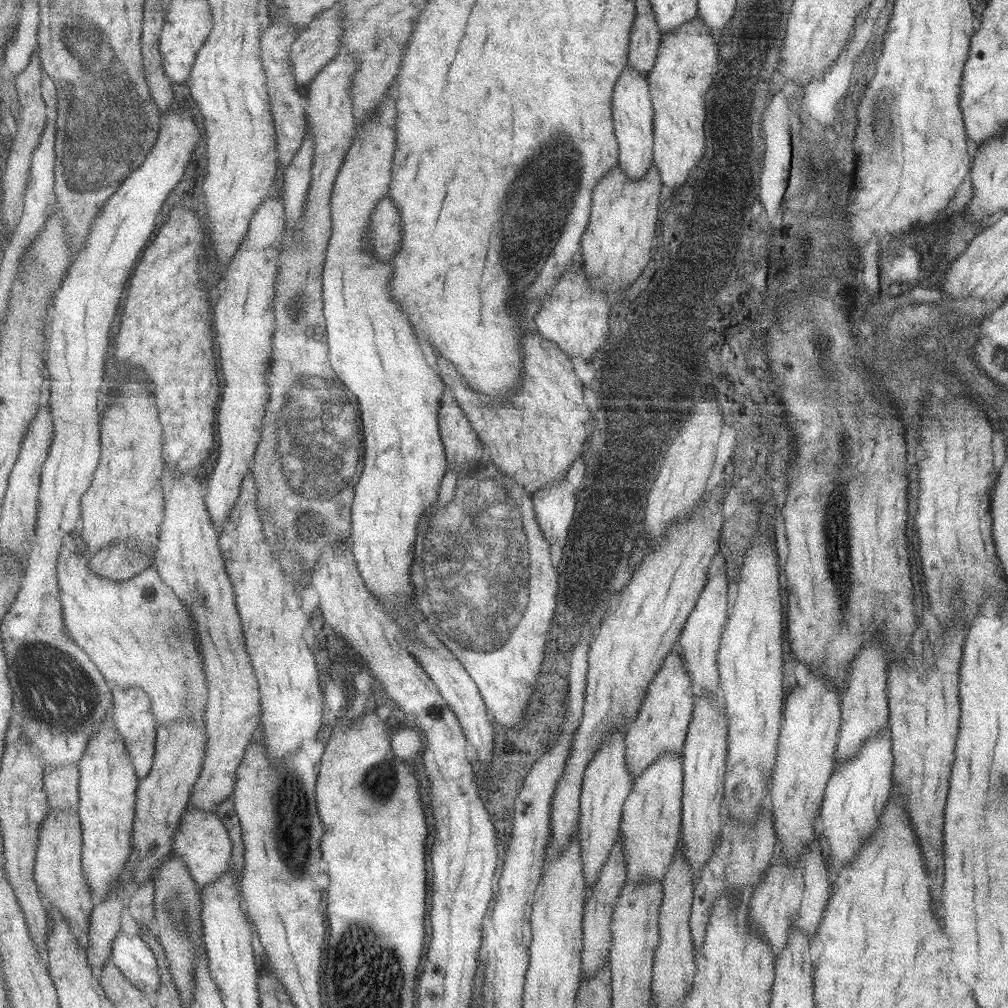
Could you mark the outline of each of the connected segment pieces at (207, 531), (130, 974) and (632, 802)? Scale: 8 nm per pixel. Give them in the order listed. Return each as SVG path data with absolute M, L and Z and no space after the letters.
M167 469L164 472L162 484L164 485L166 500L166 517L162 524L160 543L155 554L155 567L161 578L178 594L184 605L191 613L194 629L198 634L198 646L205 661L205 675L209 685L209 700L206 708L205 730L209 737L208 752L204 770L191 796L191 807L207 809L217 812L218 805L234 795L238 779L238 768L246 755L246 748L252 743L253 734L262 722L264 709L260 684L256 670L252 664L252 657L247 648L242 618L236 603L236 592L231 577L227 572L225 559L220 547L221 531L216 529L211 513L208 511L203 496L202 474L180 473Z
M119 933L111 959L128 979L154 997L161 984L159 965L153 949L139 934L129 936Z
M661 754L632 783L624 801L620 822L626 880L640 884L642 878L661 881L672 863L680 840L682 757Z

